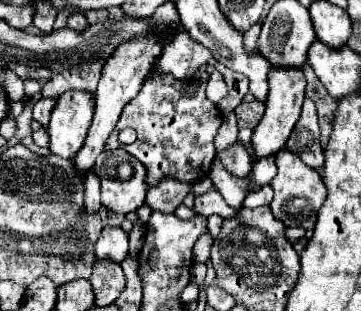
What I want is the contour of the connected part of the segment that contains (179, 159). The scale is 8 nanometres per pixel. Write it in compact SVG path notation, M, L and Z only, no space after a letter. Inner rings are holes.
M197 72L193 80L175 80L173 76L155 76L151 74L145 82L141 92L125 106L115 130L107 138L105 148L115 150L123 148L139 162L143 162L147 170L147 188L157 186L163 178L173 178L179 182L197 182L207 176L211 162L215 158L215 144L213 138L217 136L219 126L223 124L223 116L213 102L205 96L205 82L209 74ZM197 82L199 90L195 96L183 96L181 88ZM123 128L133 128L137 132L137 140L129 146L119 144L117 134Z

